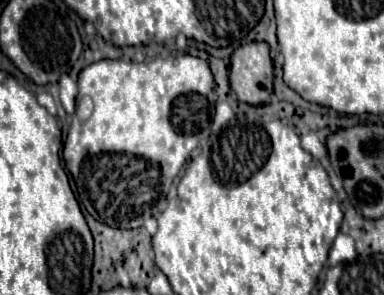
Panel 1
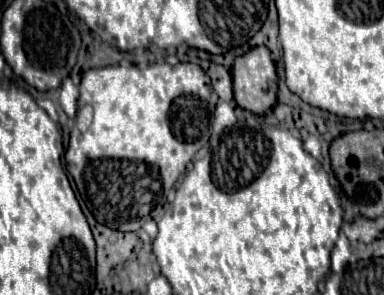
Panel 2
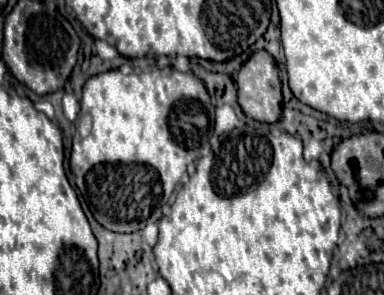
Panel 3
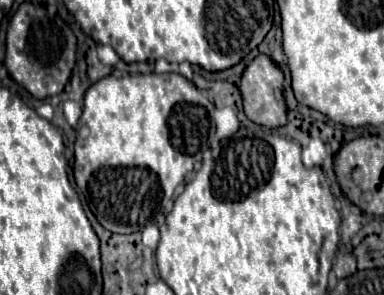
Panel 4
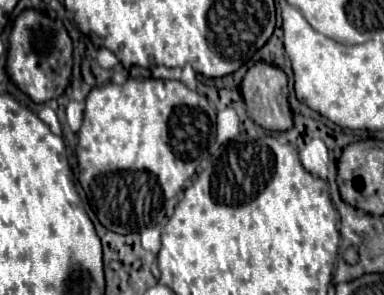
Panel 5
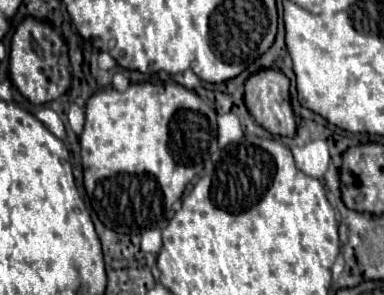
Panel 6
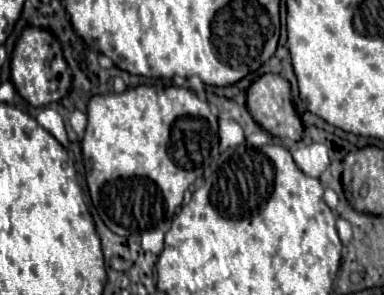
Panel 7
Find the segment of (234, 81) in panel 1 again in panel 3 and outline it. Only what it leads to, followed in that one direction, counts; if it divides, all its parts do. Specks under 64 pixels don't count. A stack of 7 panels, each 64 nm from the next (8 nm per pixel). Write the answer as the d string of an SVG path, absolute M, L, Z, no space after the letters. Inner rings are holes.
M260 50L240 68L238 102L242 112L258 122L274 124L282 120L282 84L274 58Z

